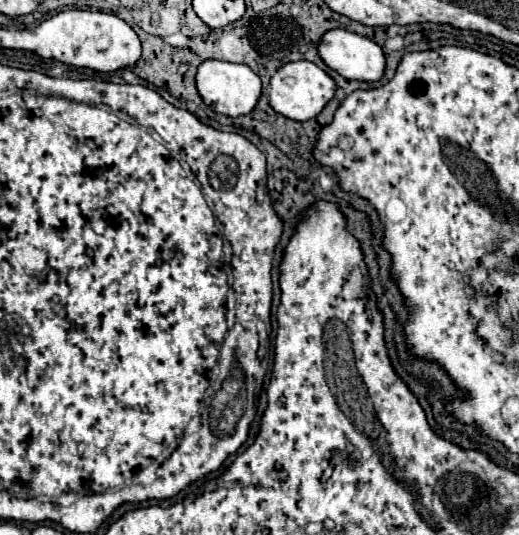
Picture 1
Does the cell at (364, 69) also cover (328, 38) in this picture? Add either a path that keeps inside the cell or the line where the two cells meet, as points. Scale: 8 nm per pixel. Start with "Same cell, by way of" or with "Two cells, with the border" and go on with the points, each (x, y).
Same cell, by way of (348, 62), (337, 43)

